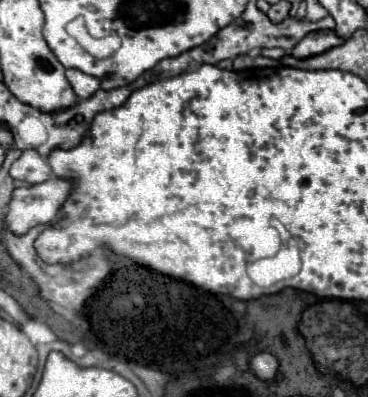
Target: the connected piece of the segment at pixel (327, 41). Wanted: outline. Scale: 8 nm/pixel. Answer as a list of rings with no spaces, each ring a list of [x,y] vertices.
[[[312,32],[308,34],[306,38],[302,38],[296,48],[292,50],[292,56],[298,58],[298,60],[304,60],[304,58],[310,58],[310,56],[318,56],[334,46],[338,46],[340,42],[344,42],[342,38],[336,36],[336,32]]]

